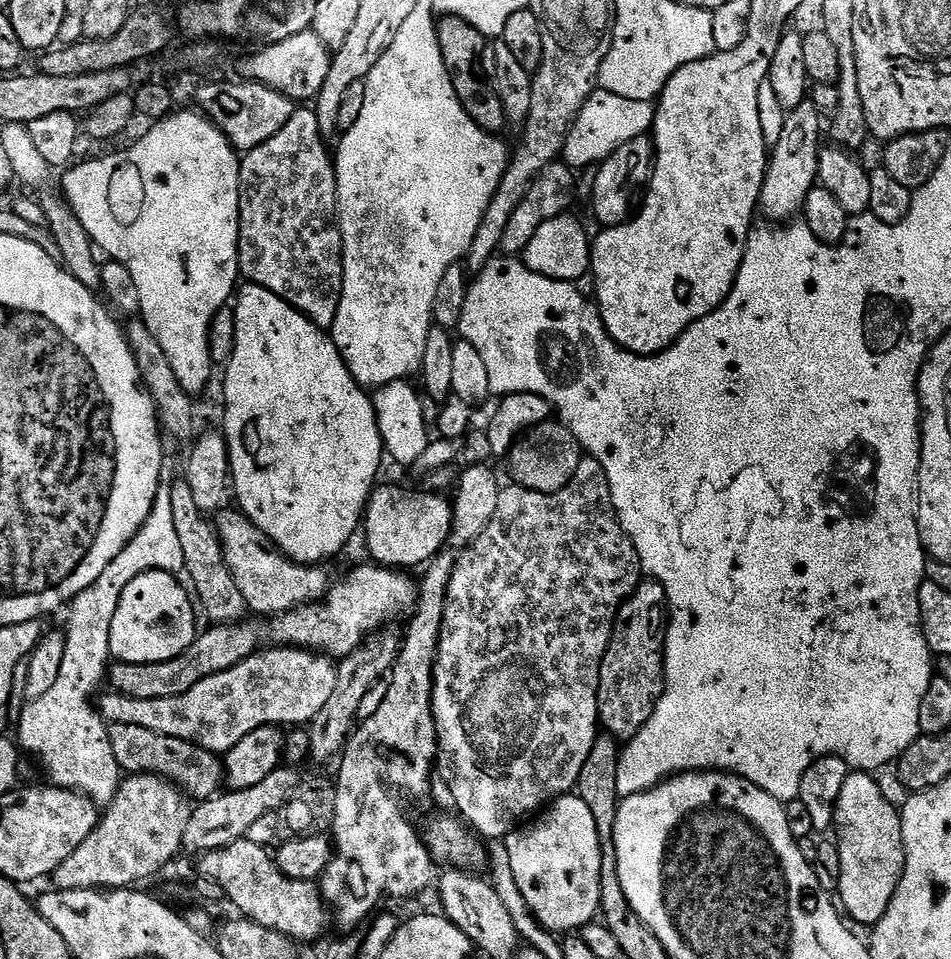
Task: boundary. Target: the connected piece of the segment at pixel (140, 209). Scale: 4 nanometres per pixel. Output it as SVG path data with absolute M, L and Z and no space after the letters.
M193 110L193 112L173 111L171 116L167 116L165 120L155 121L149 128L152 129L137 144L130 145L125 152L116 152L113 156L100 156L97 160L84 160L81 164L79 162L73 163L63 173L65 176L62 195L74 210L74 214L78 214L78 222L82 222L82 226L86 226L86 234L92 239L93 245L103 255L105 252L109 261L122 265L130 274L136 287L135 299L140 299L141 313L139 312L139 315L142 317L144 325L150 330L150 334L154 334L154 339L161 344L162 350L166 350L166 358L174 370L174 375L178 378L178 382L182 382L182 390L199 394L207 386L208 379L211 378L212 371L214 371L210 346L208 345L212 320L219 308L225 307L233 299L238 288L236 280L238 281L240 276L238 242L240 241L241 157L222 134L222 130L218 130L218 126L214 126L212 121L199 110Z

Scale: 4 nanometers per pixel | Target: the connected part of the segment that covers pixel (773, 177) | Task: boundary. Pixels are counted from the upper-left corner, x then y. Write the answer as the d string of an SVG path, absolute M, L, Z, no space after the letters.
M811 98L804 100L793 112L787 113L782 126L782 138L771 145L768 169L764 175L764 185L760 191L758 205L762 216L768 222L788 222L799 217L804 210L806 194L818 184L818 162L820 161L820 111Z

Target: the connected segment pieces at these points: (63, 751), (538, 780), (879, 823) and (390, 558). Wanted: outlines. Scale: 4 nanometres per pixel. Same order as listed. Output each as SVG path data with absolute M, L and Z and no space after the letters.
M165 466L160 475L160 489L154 498L154 506L138 534L134 534L122 554L118 554L118 558L114 558L114 562L110 562L110 566L98 574L98 582L82 590L82 594L67 605L68 625L62 628L66 642L62 671L47 694L25 703L20 721L14 728L14 732L16 730L20 735L19 747L24 752L28 751L44 767L45 774L52 779L49 781L55 787L80 792L101 806L112 803L122 783L122 770L110 746L109 725L100 717L94 703L94 697L101 691L100 683L105 683L110 667L110 626L114 622L114 610L118 610L118 602L122 602L122 590L126 590L126 586L130 586L138 574L184 572L184 555L178 542L174 509L170 503L170 490L177 479L177 469L175 472L172 466Z
M591 458L581 459L578 474L574 474L572 481L557 492L535 492L519 486L501 487L494 518L482 530L479 538L455 557L432 679L432 709L438 776L446 782L446 786L450 786L450 794L454 794L456 803L455 811L477 837L488 842L503 841L523 821L520 819L527 812L535 813L543 809L559 796L569 795L579 785L582 766L586 766L586 758L590 758L590 750L598 735L598 682L602 658L612 637L612 625L616 623L620 605L641 583L642 569L638 554L622 530L616 511L612 509L606 474L600 463Z
M852 770L835 804L835 839L840 846L842 874L838 904L853 925L875 926L886 914L904 873L904 839L900 812L888 801L875 775Z
M382 484L369 496L362 521L362 536L364 532L368 552L373 556L369 557L377 565L393 570L419 569L441 555L449 543L452 535L452 505L449 497L444 497L447 495L436 490L411 492L408 488Z

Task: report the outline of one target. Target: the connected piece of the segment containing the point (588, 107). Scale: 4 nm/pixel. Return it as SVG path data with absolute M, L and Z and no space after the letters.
M597 90L584 103L578 118L568 131L562 160L573 170L599 166L606 158L610 158L610 154L614 154L614 150L618 150L618 146L639 136L649 135L654 121L656 121L656 104L653 101L618 98L618 94Z

